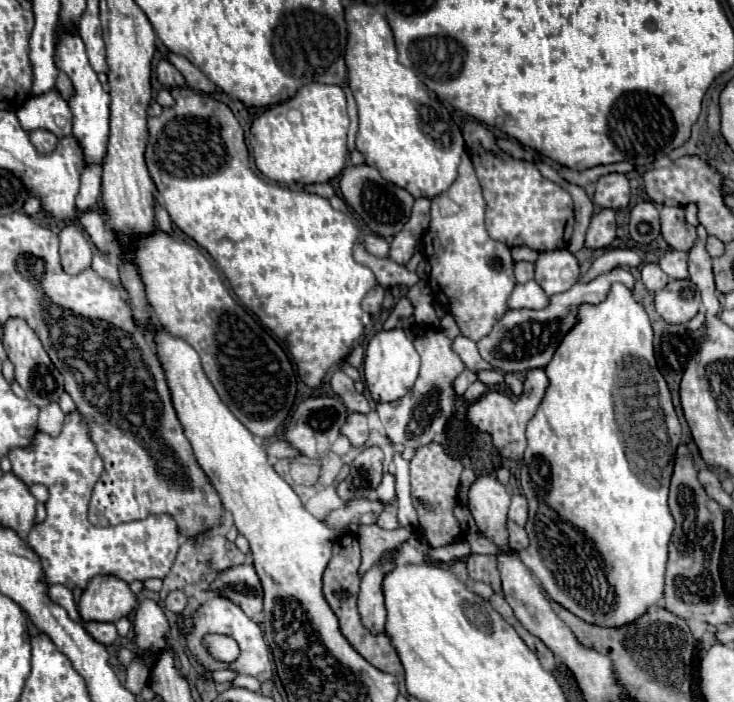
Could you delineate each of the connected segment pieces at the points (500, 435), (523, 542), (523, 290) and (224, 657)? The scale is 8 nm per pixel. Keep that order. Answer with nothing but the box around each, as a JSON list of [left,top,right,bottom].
[[468,369,548,461],[508,523,530,551],[506,281,550,309],[208,635,240,663]]

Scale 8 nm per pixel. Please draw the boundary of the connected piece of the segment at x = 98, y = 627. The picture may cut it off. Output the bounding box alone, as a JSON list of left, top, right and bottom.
[84,621,118,645]

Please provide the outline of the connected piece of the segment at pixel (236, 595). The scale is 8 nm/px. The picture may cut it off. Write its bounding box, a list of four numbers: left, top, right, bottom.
[210,565,262,619]

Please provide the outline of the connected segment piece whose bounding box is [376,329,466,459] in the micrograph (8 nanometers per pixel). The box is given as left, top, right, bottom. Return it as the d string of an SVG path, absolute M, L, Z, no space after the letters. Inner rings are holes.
M426 329L422 335L414 337L414 349L422 359L416 385L408 395L404 395L404 399L398 399L396 403L380 403L376 407L384 433L394 443L404 445L402 451L404 459L412 459L412 451L416 447L434 441L434 437L444 431L448 419L454 413L454 403L456 403L454 379L466 369L462 359L452 351L452 339L448 339L442 329Z

